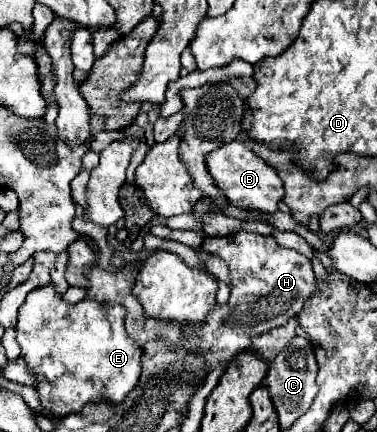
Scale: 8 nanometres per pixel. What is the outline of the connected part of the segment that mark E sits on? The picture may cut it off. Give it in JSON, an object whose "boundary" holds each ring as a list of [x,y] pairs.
{"boundary":[[[50,282],[32,290],[26,302],[18,310],[18,344],[22,348],[22,358],[38,374],[38,394],[46,410],[56,416],[68,416],[70,412],[80,412],[86,402],[122,402],[126,394],[140,380],[140,344],[130,340],[124,328],[126,308],[120,304],[102,306],[94,300],[82,300],[78,304],[68,304],[62,294],[58,294],[56,284]]]}

